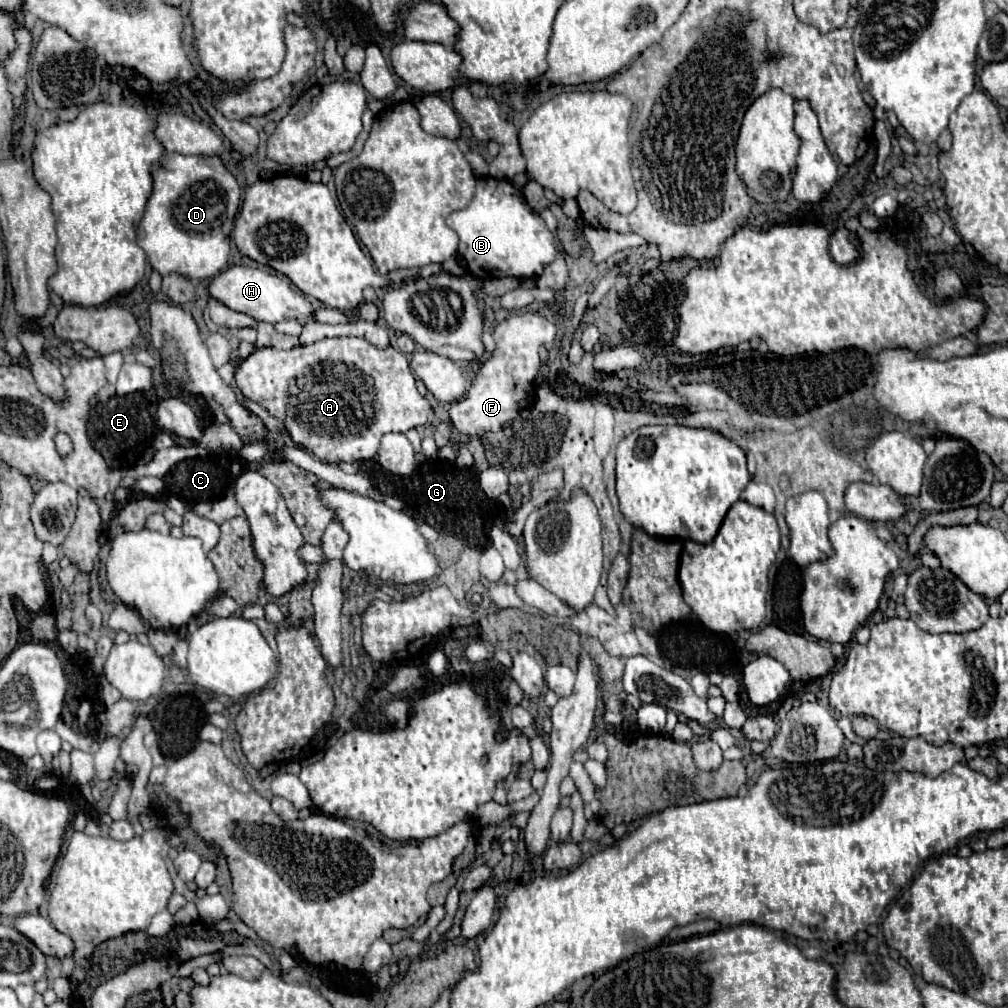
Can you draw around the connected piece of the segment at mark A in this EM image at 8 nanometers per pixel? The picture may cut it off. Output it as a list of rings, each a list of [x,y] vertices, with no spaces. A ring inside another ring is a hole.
[[[326,337],[290,351],[272,347],[256,349],[238,365],[236,385],[244,391],[244,397],[250,397],[282,419],[294,443],[306,447],[326,463],[354,463],[372,459],[384,433],[406,433],[408,429],[420,427],[428,421],[430,413],[430,399],[418,393],[408,359],[394,347],[376,349],[366,339],[358,337]]]

